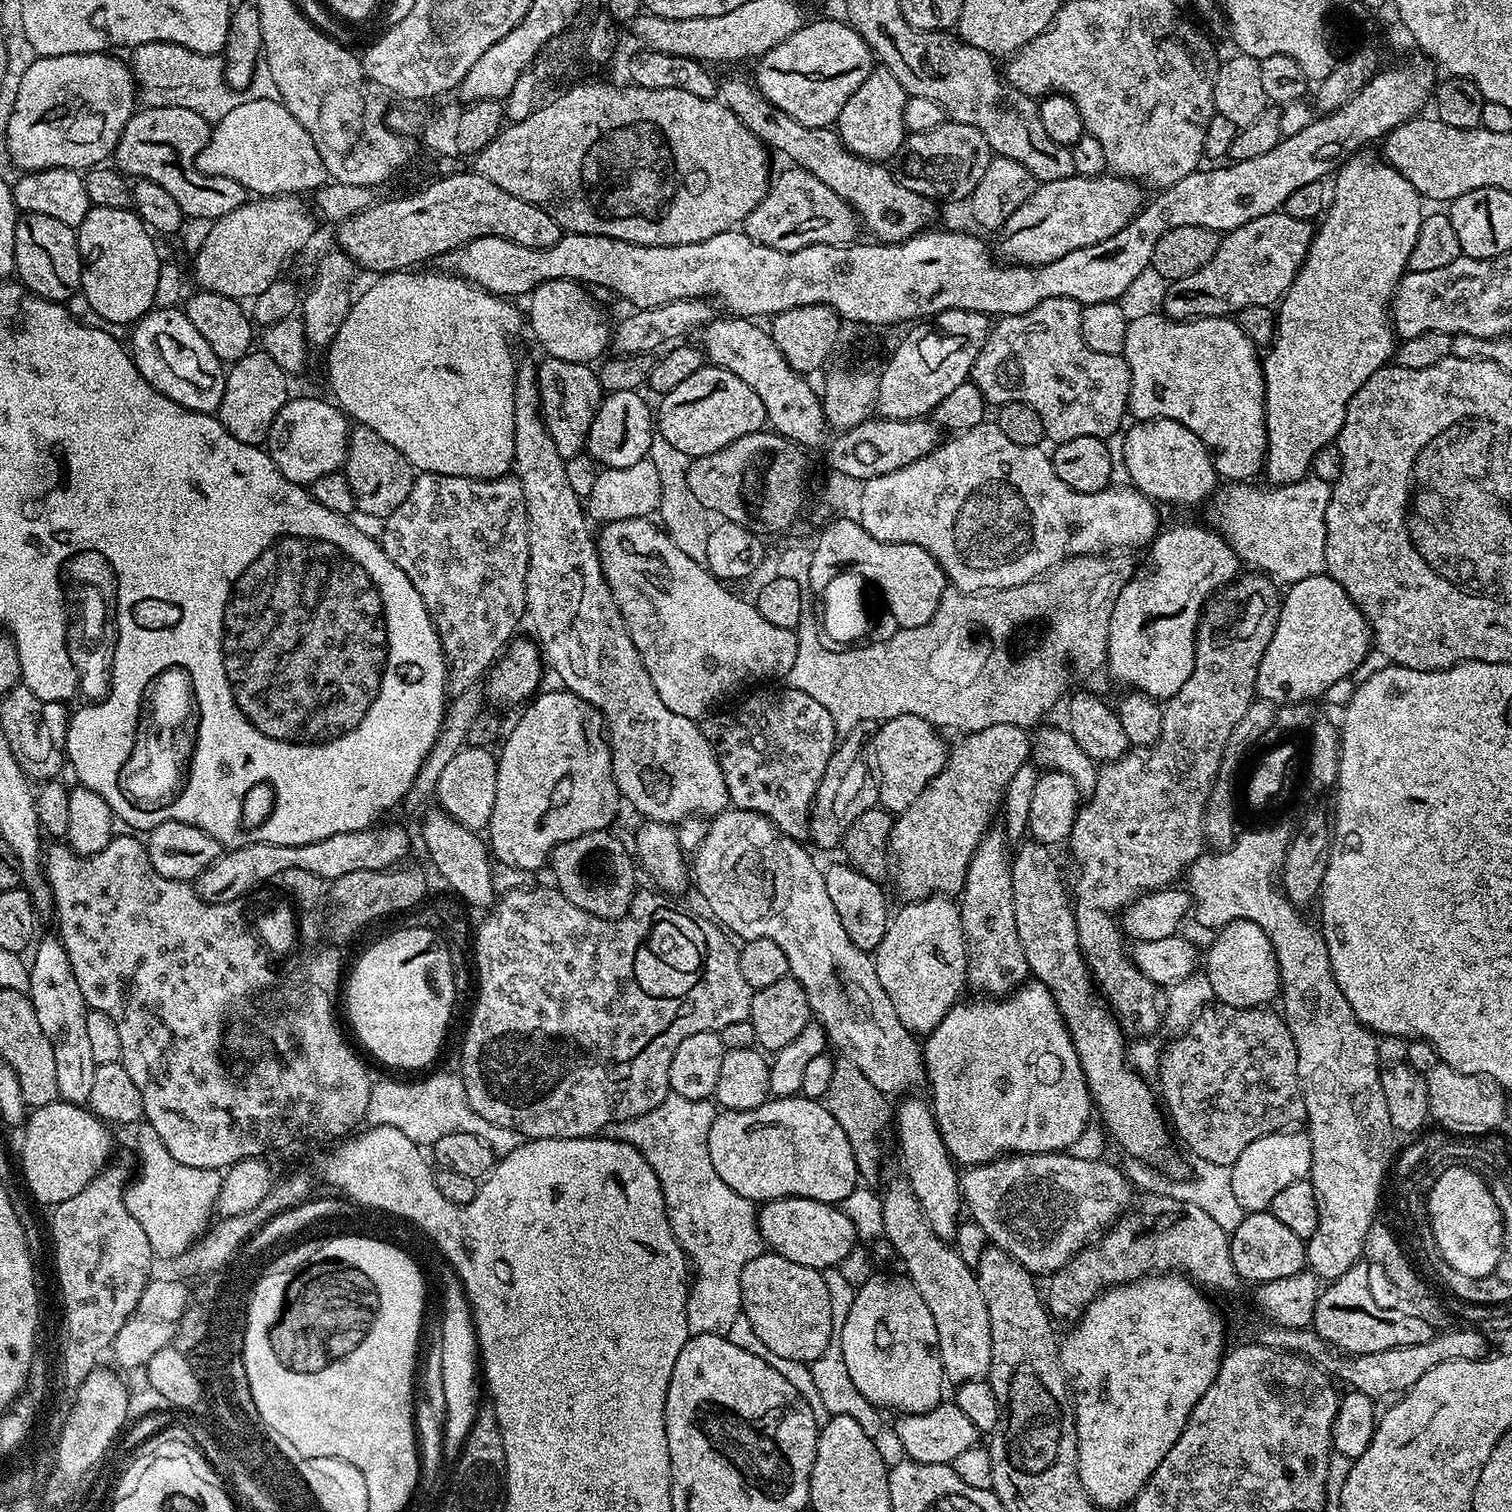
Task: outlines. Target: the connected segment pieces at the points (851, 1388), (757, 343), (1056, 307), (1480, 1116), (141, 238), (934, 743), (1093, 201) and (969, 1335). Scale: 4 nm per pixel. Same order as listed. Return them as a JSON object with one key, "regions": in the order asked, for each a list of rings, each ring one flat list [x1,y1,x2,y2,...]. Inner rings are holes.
{"regions":[[[839,1267,826,1268,822,1270,823,1281,826,1284,826,1290,829,1291,830,1312,831,1312,831,1340,827,1344,826,1350,823,1351,818,1359,812,1361,809,1365,814,1385,821,1397,822,1403,826,1410,833,1416,846,1416,854,1419,858,1426,872,1439,877,1439,882,1430,881,1411,872,1405,870,1401,859,1393,858,1388,852,1381,850,1374,847,1372,845,1358,842,1356,842,1346,840,1344,843,1323,846,1322,846,1314,850,1312,851,1303,856,1297,856,1288,846,1281,846,1277,840,1271]],[[724,314,721,320,720,317,714,318,698,329,698,337,700,336,698,347,715,367,730,370,730,374,742,378,742,382,746,382,746,386,750,386,750,390,754,390,754,394,758,394,758,398,762,398,762,406,766,406,767,423,770,425,771,431,780,433,786,439,805,449,807,449,806,447,816,448,823,442,824,432,826,433,821,397,818,395,817,389,815,392,804,381,807,379,801,373,795,372,790,366,790,362,786,362,782,350,778,350,778,346,774,342,771,331,767,327,759,328,756,324,759,323,752,318]],[[1046,298,1021,316,1002,316,991,325,986,342,972,367,971,381,982,390,989,405,1026,402,1038,410,1045,437,1059,442,1070,438,1108,437,1122,428,1128,412,1130,366,1123,355,1098,354,1082,342,1081,304,1070,298]],[[1437,1067,1428,1081,1428,1114,1444,1132,1456,1138,1484,1138,1495,1133,1504,1119,1505,1093,1499,1084,1486,1076,1462,1074,1452,1068]],[[89,207,86,218,81,222,76,234,80,247,80,292,84,294,87,302,90,302,94,314,100,316,105,325,132,326,152,311,162,267,162,259,160,260,159,254,156,253,156,244,152,239,153,233,131,207,122,210]],[[898,714,898,718,890,718,877,727,876,734,870,741,870,748,871,751,876,751,874,772,878,777,879,807,893,814,905,812,910,806,910,802,914,802,914,798,918,798,918,794,922,794,922,790,926,790,926,786,940,773,942,766,948,760,949,749,946,744,944,748,940,736,941,733,938,729,930,722,926,722,926,718,918,718,914,714]],[[1105,174,1099,176,1071,176,1070,178,1058,178,1058,182,1037,183,1036,188,1006,218,1006,222,998,229,1000,241,997,242,995,251,1001,252,1003,259,1010,264,1049,264,1066,254,1070,254,1079,248,1094,246,1098,242,1108,240,1118,230,1122,230,1136,217,1136,213,1146,203,1145,189,1135,180,1125,180,1123,176]],[[896,1174,896,1177,885,1186,884,1192,882,1191,881,1206,882,1219,885,1223,883,1239,890,1245,893,1253,897,1252,900,1255,907,1279,911,1280,913,1286,918,1290,918,1294,922,1294,922,1302,926,1302,930,1314,934,1317,945,1381,949,1385,959,1386,968,1384,972,1380,985,1379,992,1361,990,1314,986,1310,986,1298,982,1298,982,1290,978,1290,973,1265,967,1264,949,1241,938,1238,938,1234,934,1234,934,1230,930,1230,930,1222,926,1222,926,1218,918,1206,918,1198,914,1194,910,1182,905,1180,903,1175]]]}

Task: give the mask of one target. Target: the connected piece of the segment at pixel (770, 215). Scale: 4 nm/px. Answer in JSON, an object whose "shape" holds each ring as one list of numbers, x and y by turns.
{"shape":[[795,166,771,181,766,198,750,210,742,231,754,242,774,250,793,252,815,244,851,244,857,239,858,217,852,208,826,182,818,182,814,174]]}

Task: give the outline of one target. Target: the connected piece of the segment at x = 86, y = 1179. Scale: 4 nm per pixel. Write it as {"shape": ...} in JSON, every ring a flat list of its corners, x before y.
{"shape":[[58,1099,53,1104,33,1108,27,1113,22,1131,20,1168,28,1183,27,1195,36,1204,55,1206,73,1198,109,1163,113,1129,93,1116,87,1107]]}

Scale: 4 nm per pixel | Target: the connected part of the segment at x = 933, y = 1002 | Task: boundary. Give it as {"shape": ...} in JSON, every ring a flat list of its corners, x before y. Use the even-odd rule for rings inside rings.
{"shape":[[928,896,924,900,914,900,900,907,904,908,898,909,897,912,895,909,894,915,888,921,886,934,874,953,876,969,878,970,878,982,882,982,882,990,886,990,890,1002,894,1004,894,1014,898,1014,902,1026,906,1026,909,1032,913,1034,927,1034,936,1029,938,1022,942,1022,942,1018,946,1018,946,1014,958,1002,959,996,956,995,968,984,968,944,964,941,964,931,960,925,960,910,955,899,947,896]]}

